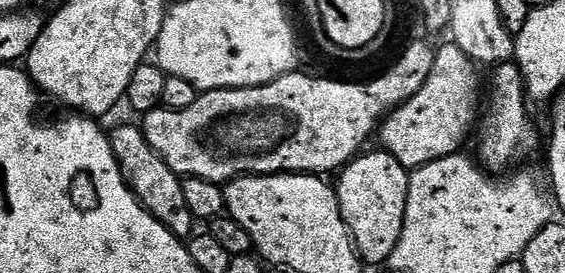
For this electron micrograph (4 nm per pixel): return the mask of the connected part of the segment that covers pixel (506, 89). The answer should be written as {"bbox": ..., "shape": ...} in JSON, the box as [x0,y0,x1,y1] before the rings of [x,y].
{"bbox":[476,61,538,176],"shape":[[[508,61],[493,67],[491,74],[494,75],[490,78],[490,103],[487,106],[485,103],[484,113],[476,130],[476,138],[478,134],[476,158],[483,170],[494,176],[502,176],[511,168],[522,164],[517,162],[522,162],[537,152],[538,130],[530,119],[529,108],[526,107],[528,95],[520,67],[513,61]]]}

